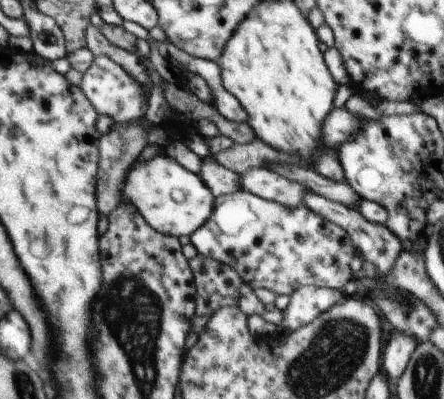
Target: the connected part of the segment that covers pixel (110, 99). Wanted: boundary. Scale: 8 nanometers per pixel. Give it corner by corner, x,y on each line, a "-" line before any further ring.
108,56
94,57
90,67
83,73
79,88
84,92
98,115
109,115
114,119
116,125
144,118
146,109
148,109
148,99
143,85

